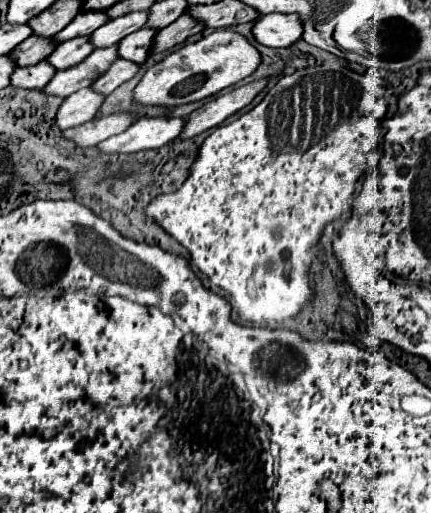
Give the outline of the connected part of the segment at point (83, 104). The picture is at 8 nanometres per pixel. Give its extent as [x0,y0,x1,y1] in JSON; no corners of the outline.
[56,86,106,130]

